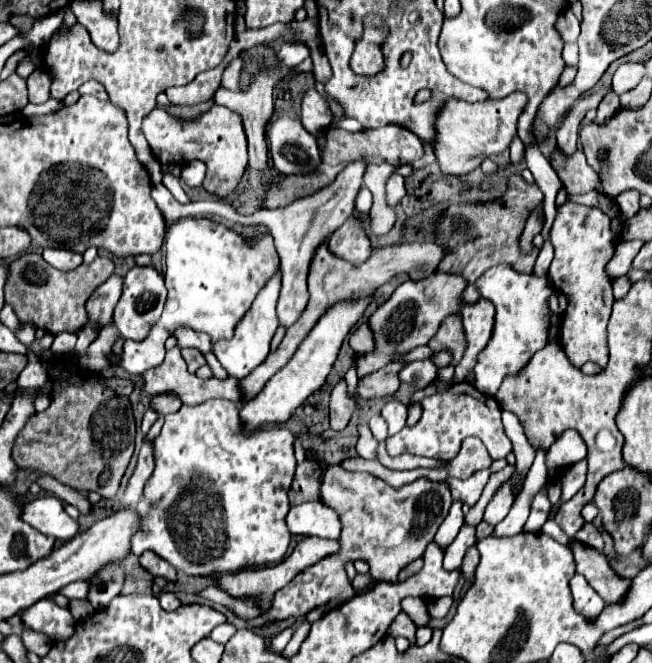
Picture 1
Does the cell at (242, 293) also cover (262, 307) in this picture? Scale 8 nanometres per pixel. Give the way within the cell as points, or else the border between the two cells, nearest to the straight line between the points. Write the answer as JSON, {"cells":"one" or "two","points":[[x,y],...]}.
{"cells":"two","points":[[217,342],[229,341],[233,338],[236,327],[245,317],[245,314],[248,314],[255,298],[265,287],[265,284],[279,273]]}

